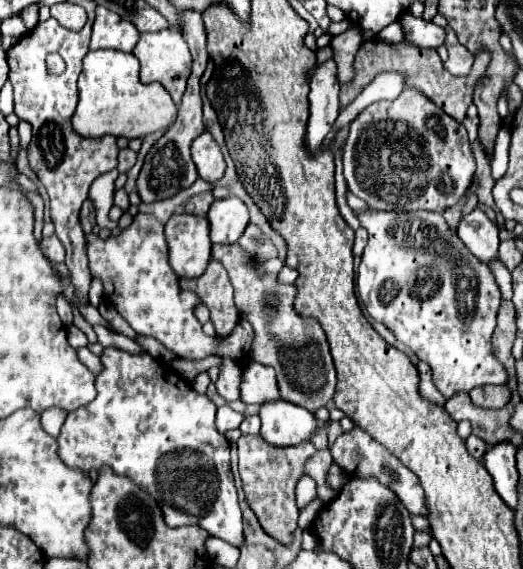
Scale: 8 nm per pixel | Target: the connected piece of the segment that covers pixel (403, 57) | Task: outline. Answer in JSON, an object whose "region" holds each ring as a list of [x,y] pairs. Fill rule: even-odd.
{"region":[[[367,40],[357,56],[355,56],[355,64],[353,64],[353,80],[347,82],[347,84],[341,84],[341,94],[339,94],[339,100],[341,100],[341,110],[347,108],[355,96],[361,94],[361,90],[373,82],[373,78],[377,74],[383,74],[383,72],[399,72],[405,76],[405,88],[417,88],[421,94],[429,96],[429,100],[433,100],[433,104],[437,104],[439,108],[443,108],[445,114],[449,114],[451,118],[455,120],[463,120],[465,114],[467,114],[467,108],[469,104],[473,102],[473,88],[477,86],[477,80],[481,78],[481,74],[485,74],[485,68],[489,66],[489,52],[485,52],[485,48],[481,48],[481,52],[477,52],[477,58],[475,58],[475,64],[471,68],[471,74],[469,76],[453,76],[449,74],[445,68],[443,68],[443,62],[437,54],[437,50],[433,48],[415,48],[407,42],[397,42],[397,44],[387,44],[387,42],[381,42],[381,40]]]}

